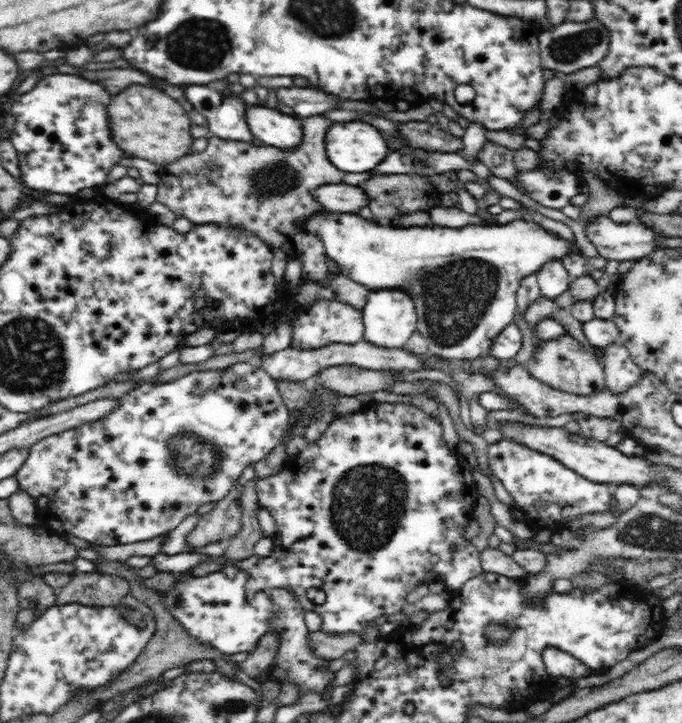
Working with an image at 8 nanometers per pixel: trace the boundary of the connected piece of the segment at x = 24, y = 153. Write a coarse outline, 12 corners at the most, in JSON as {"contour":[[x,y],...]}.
{"contour":[[44,76],[6,114],[21,182],[72,195],[124,158],[100,81]]}

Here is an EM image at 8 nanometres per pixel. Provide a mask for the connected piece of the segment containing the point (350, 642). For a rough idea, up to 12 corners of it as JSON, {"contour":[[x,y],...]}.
{"contour":[[309,632],[316,655],[340,658],[363,642],[359,633]]}

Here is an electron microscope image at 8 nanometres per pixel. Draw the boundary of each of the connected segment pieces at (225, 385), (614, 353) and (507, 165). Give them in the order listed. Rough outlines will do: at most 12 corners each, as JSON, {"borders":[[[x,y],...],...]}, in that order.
{"borders":[[[260,366],[136,387],[13,474],[118,546],[222,500],[284,436]],[[619,343],[604,349],[605,388],[626,392],[643,373]],[[487,142],[478,157],[517,187],[514,151]]]}

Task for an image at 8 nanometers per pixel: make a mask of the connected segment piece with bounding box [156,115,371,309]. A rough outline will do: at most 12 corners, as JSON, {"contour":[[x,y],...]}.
{"contour":[[323,116],[295,149],[211,136],[160,169],[156,201],[194,225],[255,234],[363,309],[328,270],[316,188],[343,171]]}

